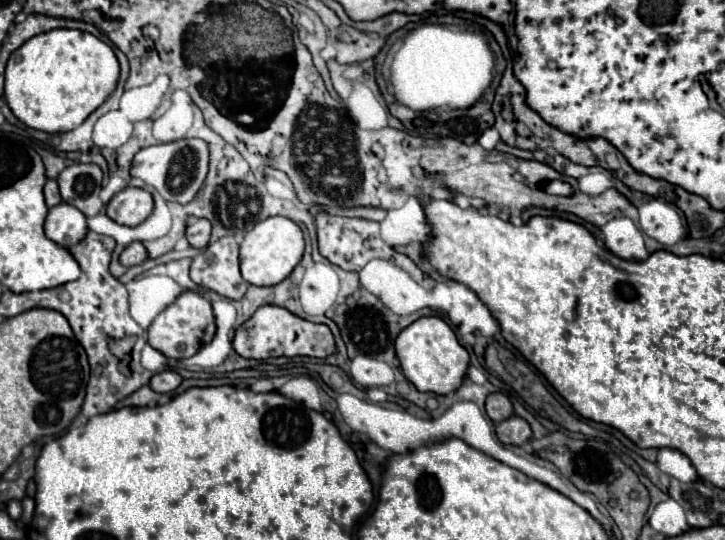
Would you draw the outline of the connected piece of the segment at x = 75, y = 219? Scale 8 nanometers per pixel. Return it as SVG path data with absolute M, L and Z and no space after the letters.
M58 204L48 210L44 232L52 242L60 244L62 248L70 248L86 236L86 216L70 204Z

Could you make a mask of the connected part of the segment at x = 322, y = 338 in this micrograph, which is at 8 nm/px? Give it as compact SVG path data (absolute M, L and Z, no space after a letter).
M278 306L258 308L256 314L236 330L232 346L242 358L254 358L254 360L264 360L264 358L274 358L274 356L326 358L336 350L332 332L326 326L322 324L316 326L314 322L302 320L290 314L286 308L278 308Z

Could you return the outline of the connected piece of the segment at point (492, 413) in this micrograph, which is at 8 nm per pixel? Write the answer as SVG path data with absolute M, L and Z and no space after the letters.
M494 392L494 394L490 394L486 398L486 414L488 414L488 418L492 422L498 424L498 422L502 422L502 420L512 416L512 404L504 394Z

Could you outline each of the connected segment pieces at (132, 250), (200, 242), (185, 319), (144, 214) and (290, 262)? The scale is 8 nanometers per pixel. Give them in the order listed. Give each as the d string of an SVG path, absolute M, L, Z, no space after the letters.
M132 242L124 248L124 252L120 254L120 264L122 266L134 266L134 264L142 264L146 260L146 248L142 246L142 242Z
M198 218L186 228L186 240L194 248L206 248L210 240L210 222L206 218Z
M182 292L156 320L150 324L146 336L148 344L162 352L166 358L182 360L194 356L202 346L206 346L214 338L216 326L214 326L214 316L212 316L212 306L206 298L202 298L198 292Z
M124 188L106 206L108 216L124 226L138 226L152 214L152 194L144 188Z
M272 216L258 222L240 244L240 272L248 284L274 286L290 276L304 254L304 236L296 222L284 216Z

